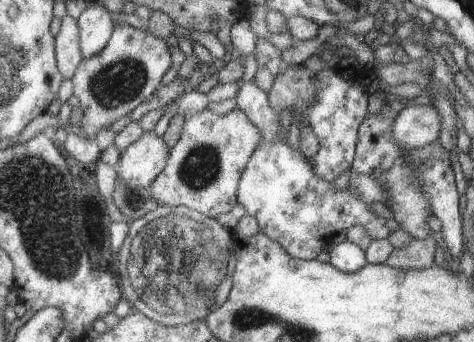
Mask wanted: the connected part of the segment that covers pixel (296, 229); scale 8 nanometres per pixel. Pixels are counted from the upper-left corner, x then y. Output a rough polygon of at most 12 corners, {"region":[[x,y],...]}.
{"region":[[256,80],[237,108],[262,142],[237,199],[291,256],[316,259],[360,224],[387,239],[386,219],[321,179],[280,135]]}

